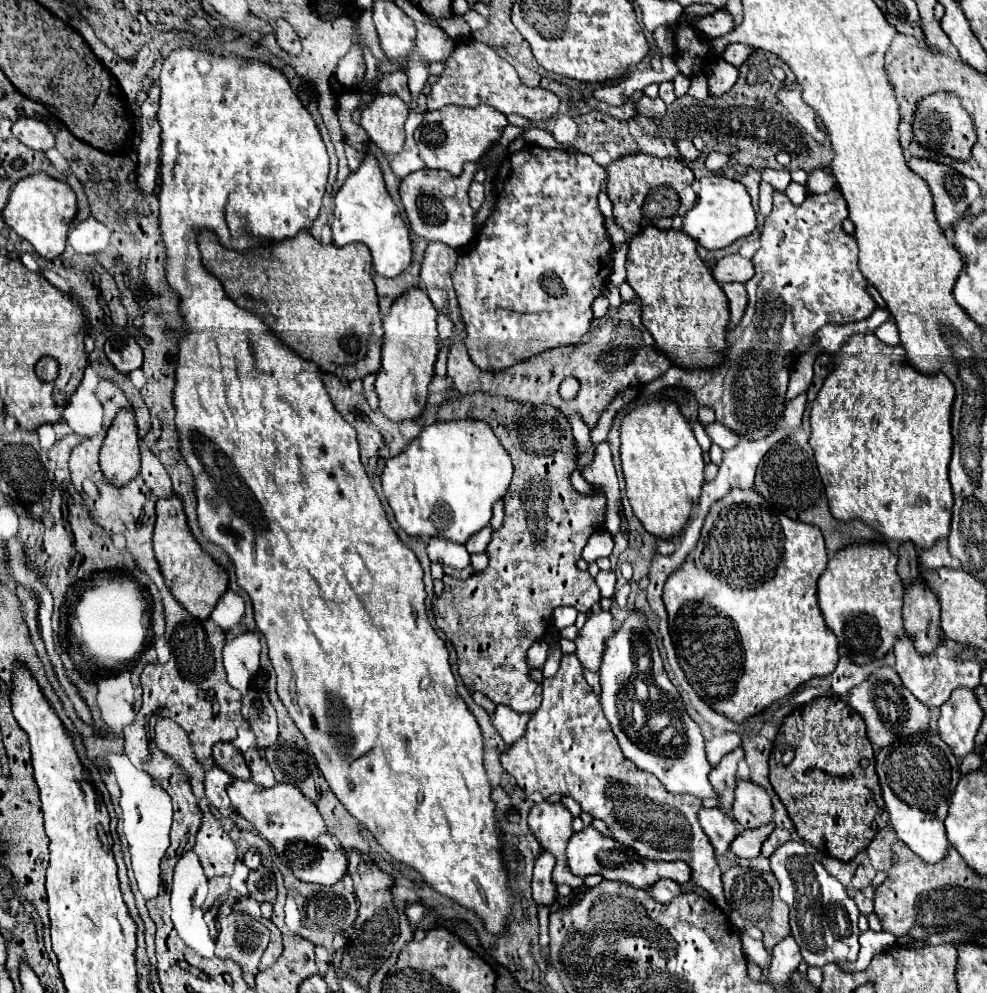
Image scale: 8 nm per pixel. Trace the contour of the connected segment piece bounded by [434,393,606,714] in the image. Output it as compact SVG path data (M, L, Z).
M472 393L448 403L440 403L436 421L448 419L474 419L488 423L502 447L512 457L514 477L502 499L504 523L492 533L492 541L486 549L490 557L488 567L480 573L472 573L466 581L444 575L444 593L434 601L436 625L456 649L458 673L466 687L484 693L496 705L508 705L516 713L533 714L542 702L542 686L529 676L526 665L528 647L546 635L548 627L552 625L552 611L556 607L568 605L578 613L588 613L590 607L600 601L596 581L588 573L578 571L576 561L580 559L588 537L606 521L606 493L602 487L594 487L594 491L588 495L572 489L568 477L576 469L576 461L572 457L570 421L560 417L560 413L548 405L520 405L504 397Z

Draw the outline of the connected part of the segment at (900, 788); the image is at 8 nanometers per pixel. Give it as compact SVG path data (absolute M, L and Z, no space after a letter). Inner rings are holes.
M930 731L928 735L924 735L924 739L916 741L914 745L896 743L896 745L892 745L892 749L878 751L876 753L876 771L878 771L878 777L880 777L880 787L882 787L882 797L884 797L886 809L890 813L890 825L894 827L898 839L904 841L926 863L940 863L948 853L944 819L948 815L952 789L956 787L956 781L960 779L958 759L944 745L944 741L940 741L938 733Z

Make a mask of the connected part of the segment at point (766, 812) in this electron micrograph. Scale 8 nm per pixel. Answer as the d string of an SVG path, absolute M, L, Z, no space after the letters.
M736 779L734 795L736 799L732 805L732 815L744 829L752 829L752 827L770 823L772 803L770 803L768 793L760 785L752 781Z

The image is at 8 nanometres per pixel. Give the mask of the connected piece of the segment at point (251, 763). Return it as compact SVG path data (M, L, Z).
M248 749L248 753L244 753L244 759L248 763L248 769L252 773L252 781L260 787L272 787L276 785L272 769L268 767L266 759L256 751L256 749Z

